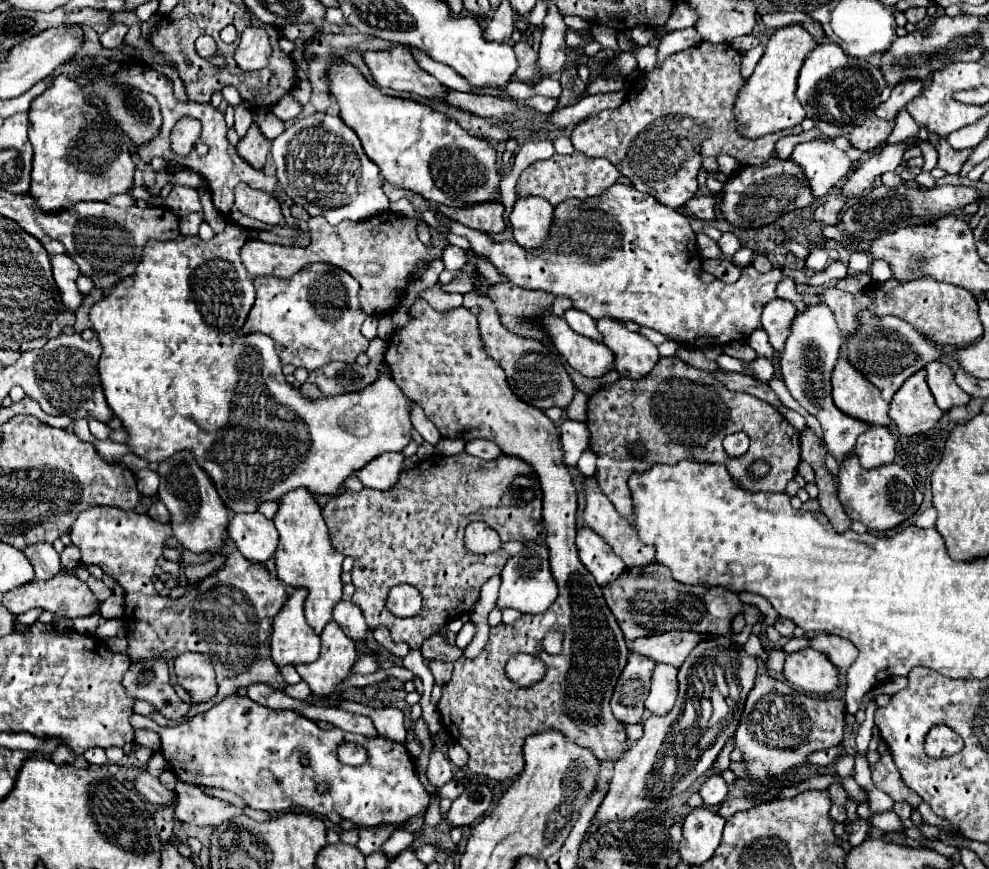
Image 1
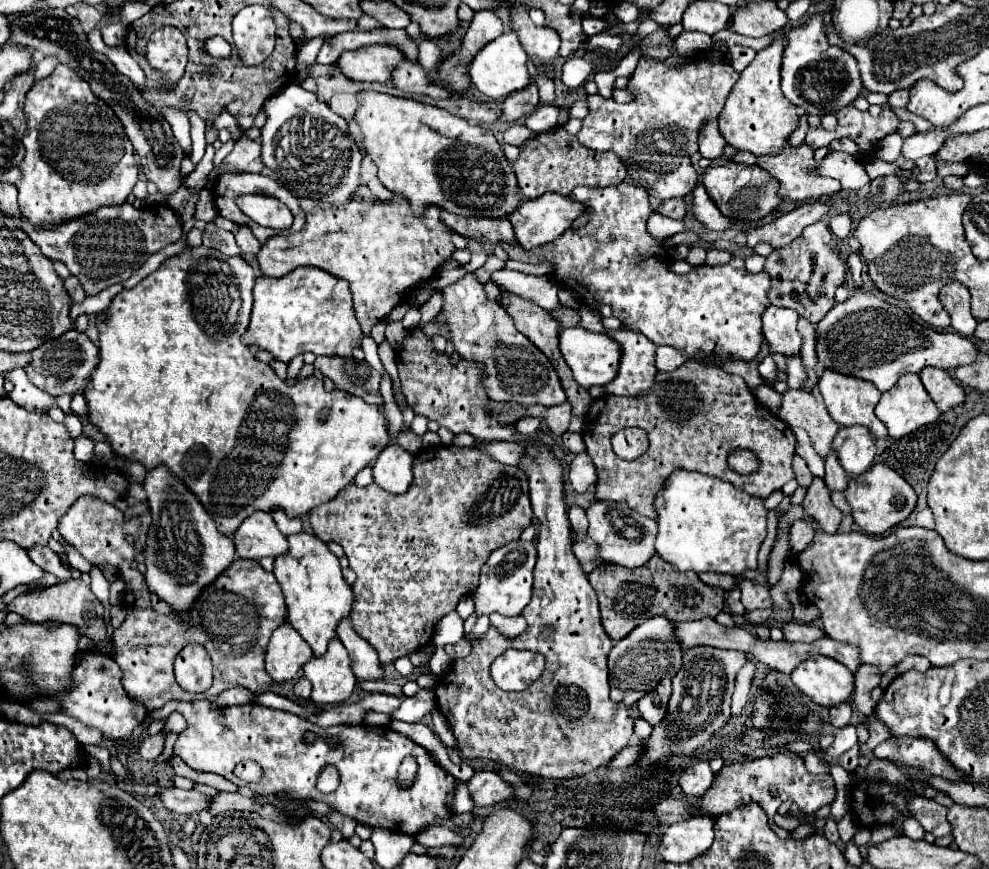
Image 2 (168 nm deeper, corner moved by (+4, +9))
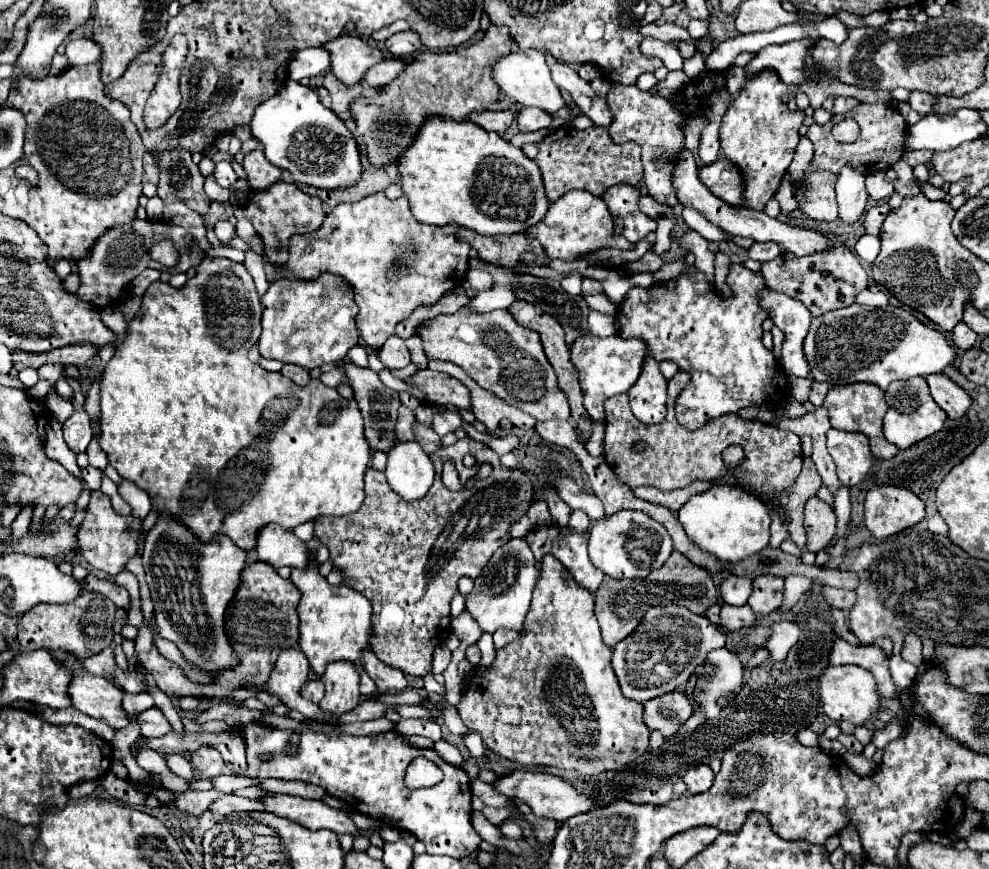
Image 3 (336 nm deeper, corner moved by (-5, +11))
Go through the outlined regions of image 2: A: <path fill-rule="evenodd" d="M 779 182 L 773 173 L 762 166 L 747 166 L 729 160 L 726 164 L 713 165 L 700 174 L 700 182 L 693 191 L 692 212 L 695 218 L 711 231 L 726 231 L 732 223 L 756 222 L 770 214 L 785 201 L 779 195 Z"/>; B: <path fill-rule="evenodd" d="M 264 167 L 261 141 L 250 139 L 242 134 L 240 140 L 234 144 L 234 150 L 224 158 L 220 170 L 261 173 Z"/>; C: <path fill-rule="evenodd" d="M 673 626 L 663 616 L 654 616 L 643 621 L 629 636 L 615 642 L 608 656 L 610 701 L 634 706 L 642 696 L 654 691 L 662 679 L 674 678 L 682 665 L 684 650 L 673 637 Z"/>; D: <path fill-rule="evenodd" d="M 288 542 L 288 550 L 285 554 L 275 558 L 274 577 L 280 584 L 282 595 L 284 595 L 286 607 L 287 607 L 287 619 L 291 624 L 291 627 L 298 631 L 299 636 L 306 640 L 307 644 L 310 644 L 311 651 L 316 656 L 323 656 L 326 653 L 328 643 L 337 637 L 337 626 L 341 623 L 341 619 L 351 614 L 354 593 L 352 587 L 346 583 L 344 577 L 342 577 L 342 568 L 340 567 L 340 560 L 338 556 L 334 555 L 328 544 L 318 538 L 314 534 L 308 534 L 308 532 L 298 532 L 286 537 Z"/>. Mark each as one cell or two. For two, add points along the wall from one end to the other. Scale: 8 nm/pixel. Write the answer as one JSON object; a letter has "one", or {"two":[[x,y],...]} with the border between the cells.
{"A":{"two":[[699,182],[713,203],[731,223]]},"B":"one","C":"one","D":"one"}

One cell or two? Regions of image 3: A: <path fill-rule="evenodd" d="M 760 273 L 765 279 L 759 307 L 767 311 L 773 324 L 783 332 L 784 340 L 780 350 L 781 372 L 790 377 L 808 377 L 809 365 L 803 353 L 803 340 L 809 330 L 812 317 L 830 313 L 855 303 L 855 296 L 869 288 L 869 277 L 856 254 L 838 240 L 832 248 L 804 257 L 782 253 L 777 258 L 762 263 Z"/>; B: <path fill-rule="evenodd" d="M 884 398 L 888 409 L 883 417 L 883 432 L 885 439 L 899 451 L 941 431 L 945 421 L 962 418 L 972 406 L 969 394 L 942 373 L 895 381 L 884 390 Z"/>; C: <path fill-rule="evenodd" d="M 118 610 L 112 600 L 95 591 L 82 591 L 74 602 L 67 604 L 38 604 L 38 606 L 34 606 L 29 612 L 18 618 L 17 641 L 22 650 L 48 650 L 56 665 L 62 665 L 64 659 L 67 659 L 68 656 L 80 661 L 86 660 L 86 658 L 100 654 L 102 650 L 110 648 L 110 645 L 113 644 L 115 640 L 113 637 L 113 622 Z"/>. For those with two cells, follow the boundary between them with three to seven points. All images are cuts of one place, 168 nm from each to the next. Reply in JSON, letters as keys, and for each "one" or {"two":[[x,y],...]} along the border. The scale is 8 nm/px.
{"A":{"two":[[766,287],[780,290],[800,301],[812,316]]},"B":{"two":[[926,377],[925,380],[930,396],[949,419]]},"C":"one"}

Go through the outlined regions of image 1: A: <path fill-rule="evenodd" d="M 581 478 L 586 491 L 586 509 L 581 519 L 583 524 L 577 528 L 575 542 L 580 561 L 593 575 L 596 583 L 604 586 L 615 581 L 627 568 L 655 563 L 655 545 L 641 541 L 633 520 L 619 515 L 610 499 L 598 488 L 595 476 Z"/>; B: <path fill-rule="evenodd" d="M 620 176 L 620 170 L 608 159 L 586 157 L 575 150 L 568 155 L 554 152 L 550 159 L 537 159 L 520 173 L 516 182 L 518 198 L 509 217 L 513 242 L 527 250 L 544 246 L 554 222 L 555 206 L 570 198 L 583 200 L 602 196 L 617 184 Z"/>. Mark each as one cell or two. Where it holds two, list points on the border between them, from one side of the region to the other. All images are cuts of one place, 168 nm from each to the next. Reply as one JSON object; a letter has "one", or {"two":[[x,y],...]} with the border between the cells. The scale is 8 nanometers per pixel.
{"A":{"two":[[582,524],[591,528],[627,567]]},"B":{"two":[[518,197],[542,196],[554,206]]}}

